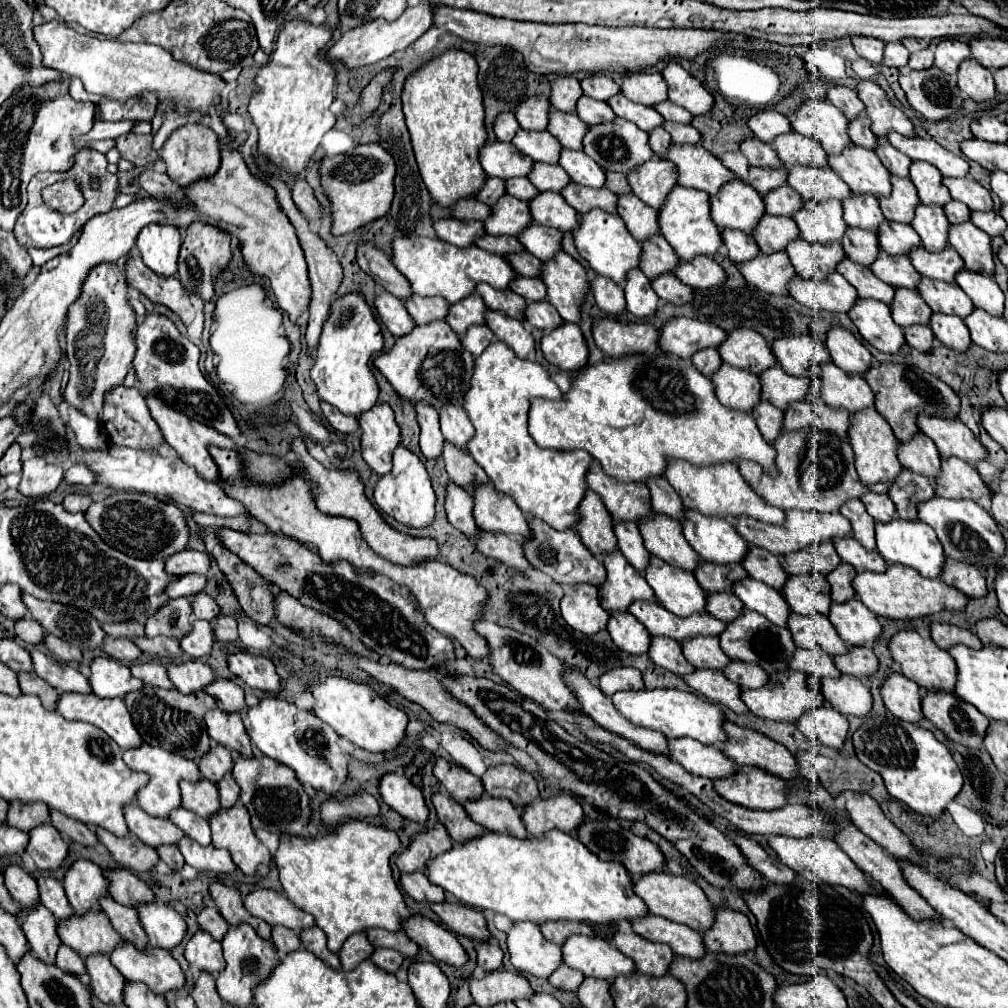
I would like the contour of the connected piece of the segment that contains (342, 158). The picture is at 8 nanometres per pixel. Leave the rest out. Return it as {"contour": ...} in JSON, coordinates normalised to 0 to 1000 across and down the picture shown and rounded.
{"contour":[[[376,142],[356,144],[350,152],[322,156],[316,166],[318,184],[328,197],[330,209],[330,231],[348,231],[376,215],[380,215],[390,199],[390,178],[392,178],[392,158]]]}

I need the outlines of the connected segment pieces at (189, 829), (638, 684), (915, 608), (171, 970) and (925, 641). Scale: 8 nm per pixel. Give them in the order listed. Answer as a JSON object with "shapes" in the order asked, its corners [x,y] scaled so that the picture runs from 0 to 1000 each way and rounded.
{"shapes":[[[[180,801],[180,805],[172,805],[168,809],[168,814],[172,814],[188,832],[195,834],[197,838],[209,838],[209,824],[205,813],[191,809],[189,805]]],[[[610,662],[594,672],[594,682],[600,689],[608,689],[610,686],[620,686],[620,684],[630,684],[630,686],[638,684],[636,666],[630,662]]],[[[890,559],[882,561],[878,568],[864,568],[864,566],[852,568],[846,574],[846,582],[848,582],[850,594],[854,594],[854,598],[862,606],[878,614],[910,614],[910,612],[926,610],[938,604],[945,608],[953,608],[957,606],[961,596],[959,590],[955,590],[953,586],[947,586],[945,582],[939,582],[934,574],[918,574],[908,564],[896,563]]],[[[122,936],[110,945],[110,955],[130,975],[144,975],[154,987],[164,987],[168,981],[184,977],[184,965],[168,943],[148,941],[134,943],[130,936]]],[[[896,626],[890,628],[884,638],[884,648],[888,658],[892,658],[894,668],[908,676],[912,682],[920,684],[920,686],[938,686],[938,688],[945,688],[947,686],[947,678],[949,678],[949,662],[947,656],[943,654],[943,650],[936,644],[932,644],[926,634],[912,630],[910,626]]]]}

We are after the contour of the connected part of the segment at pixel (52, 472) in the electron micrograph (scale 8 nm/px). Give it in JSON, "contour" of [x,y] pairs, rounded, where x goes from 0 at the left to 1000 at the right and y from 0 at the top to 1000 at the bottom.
{"contour":[[[31,453],[23,457],[23,475],[19,479],[19,487],[27,493],[49,491],[57,485],[63,475],[63,463],[55,459],[47,459],[41,453]]]}

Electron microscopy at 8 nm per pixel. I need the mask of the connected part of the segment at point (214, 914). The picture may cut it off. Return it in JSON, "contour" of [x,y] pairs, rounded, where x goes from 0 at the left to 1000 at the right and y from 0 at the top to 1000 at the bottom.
{"contour":[[[207,896],[207,898],[195,908],[195,914],[197,914],[199,922],[205,924],[205,926],[207,926],[211,932],[215,932],[215,934],[219,934],[219,932],[223,930],[225,922],[227,922],[225,914],[219,910],[219,906],[215,904],[215,900],[213,900],[211,896]]]}

